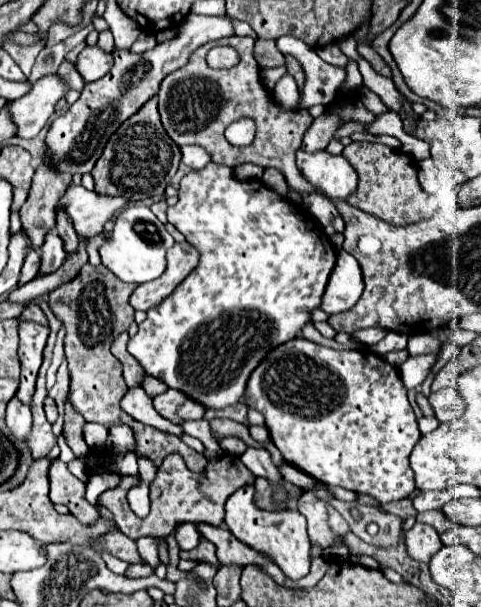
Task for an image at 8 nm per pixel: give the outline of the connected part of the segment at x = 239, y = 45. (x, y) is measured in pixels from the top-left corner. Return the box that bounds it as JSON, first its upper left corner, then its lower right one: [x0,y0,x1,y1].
[159,37,315,193]

